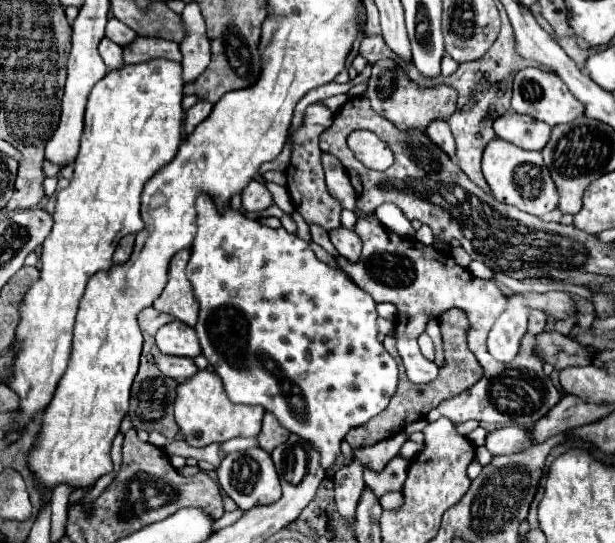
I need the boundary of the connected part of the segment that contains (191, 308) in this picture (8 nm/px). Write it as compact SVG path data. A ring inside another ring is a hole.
M191 247L181 249L179 253L173 255L173 259L169 263L169 281L167 281L163 293L153 303L153 307L161 313L169 313L169 315L177 317L179 321L195 327L199 303L195 299L195 293L191 289L187 273L185 273L189 255L191 255Z

